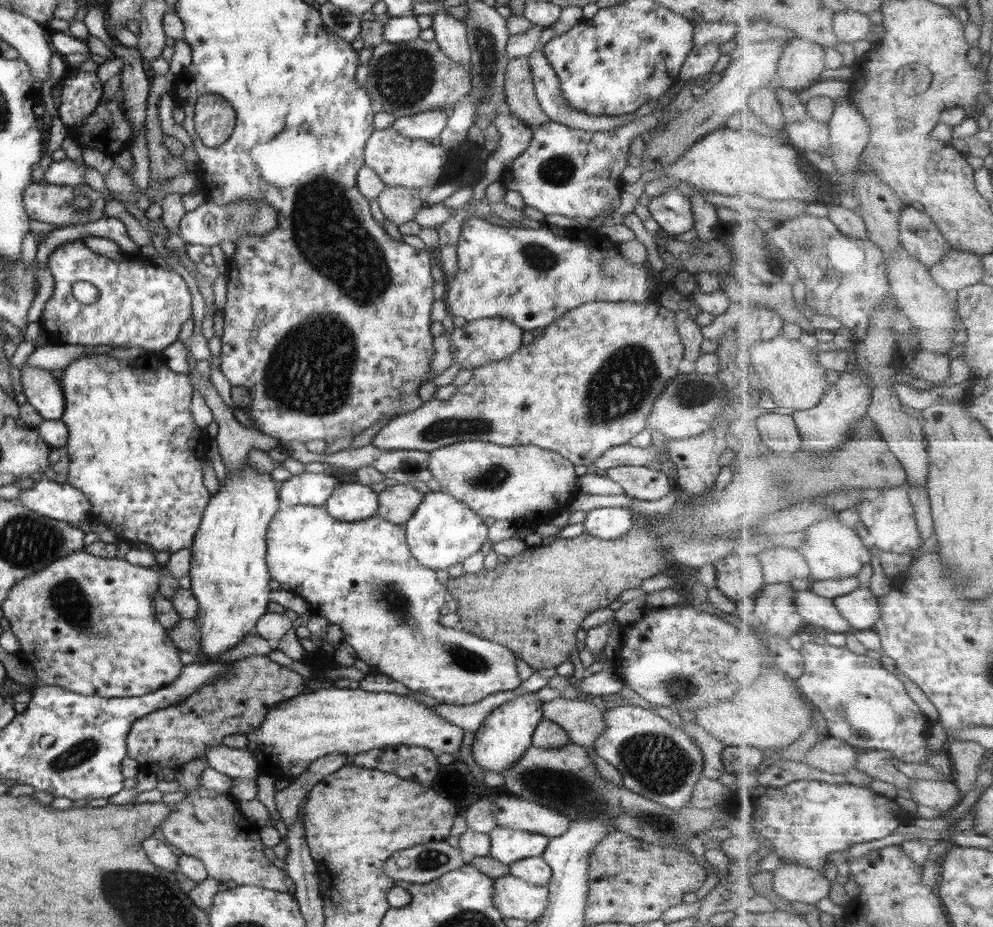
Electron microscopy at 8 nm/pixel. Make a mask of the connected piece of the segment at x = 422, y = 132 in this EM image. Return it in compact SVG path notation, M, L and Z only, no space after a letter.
M434 109L430 112L418 112L414 116L400 116L395 118L392 127L394 132L404 138L433 142L444 131L450 112L451 110L444 112L444 109Z

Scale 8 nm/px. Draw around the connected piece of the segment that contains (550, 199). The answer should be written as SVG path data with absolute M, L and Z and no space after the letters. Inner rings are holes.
M653 115L642 116L632 120L631 124L618 127L608 132L585 132L569 128L564 124L548 122L534 129L530 146L509 164L509 169L499 179L507 190L518 192L526 206L540 210L544 214L560 214L574 218L587 225L604 212L616 208L621 203L620 192L624 186L620 175L628 166L630 142L649 132L659 123Z

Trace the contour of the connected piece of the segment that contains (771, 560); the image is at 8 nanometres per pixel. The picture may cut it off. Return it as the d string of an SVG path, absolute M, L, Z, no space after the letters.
M777 546L761 552L759 557L765 568L767 585L792 583L792 580L798 578L813 581L811 564L801 549Z

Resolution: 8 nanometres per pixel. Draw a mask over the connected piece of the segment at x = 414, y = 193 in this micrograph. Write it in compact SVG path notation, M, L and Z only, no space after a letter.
M385 187L377 198L385 218L397 225L414 220L417 210L426 206L420 199L419 191L404 187Z

